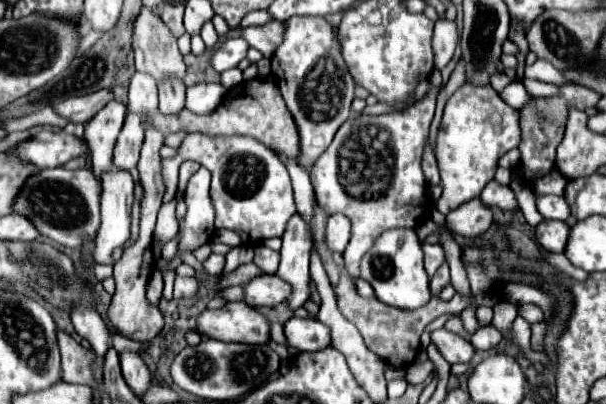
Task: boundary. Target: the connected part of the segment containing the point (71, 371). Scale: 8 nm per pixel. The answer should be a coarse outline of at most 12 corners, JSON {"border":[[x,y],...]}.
{"border":[[63,330],[61,380],[95,388],[91,350],[87,352]]}

